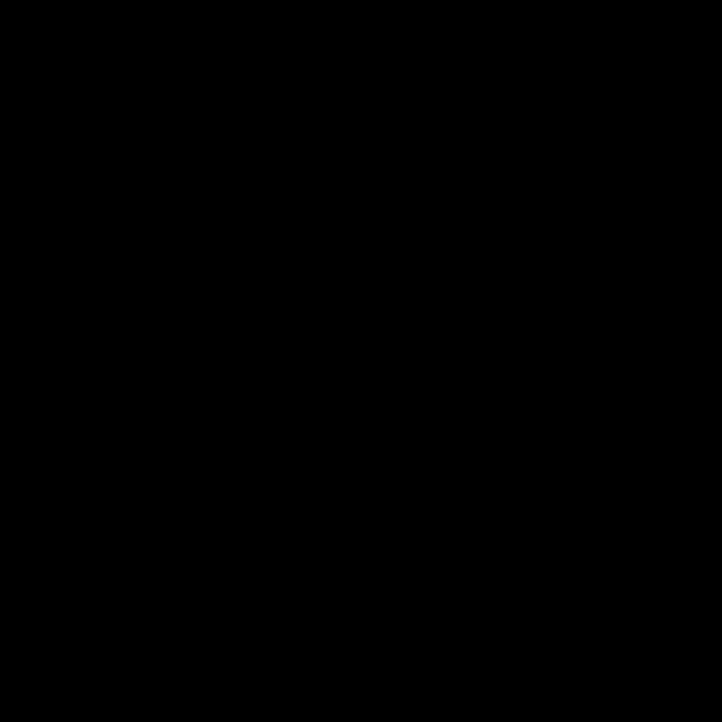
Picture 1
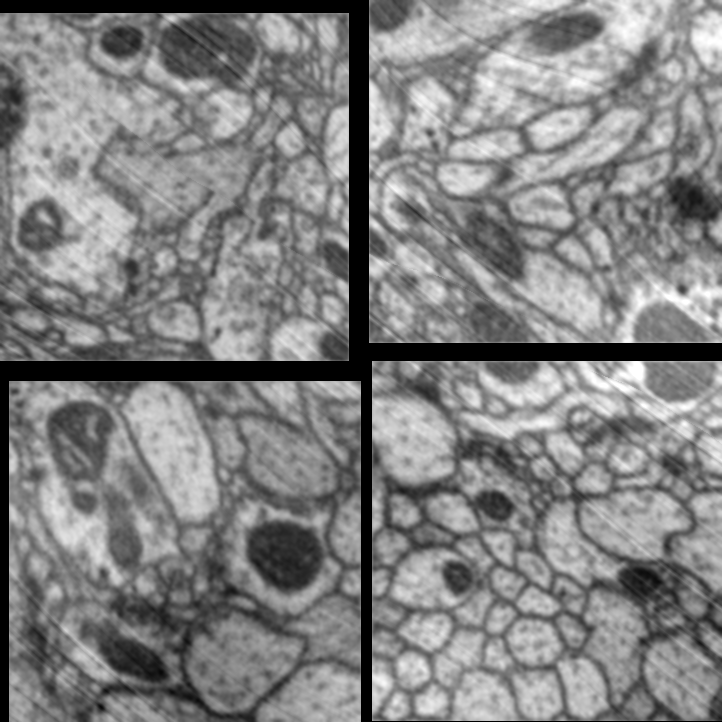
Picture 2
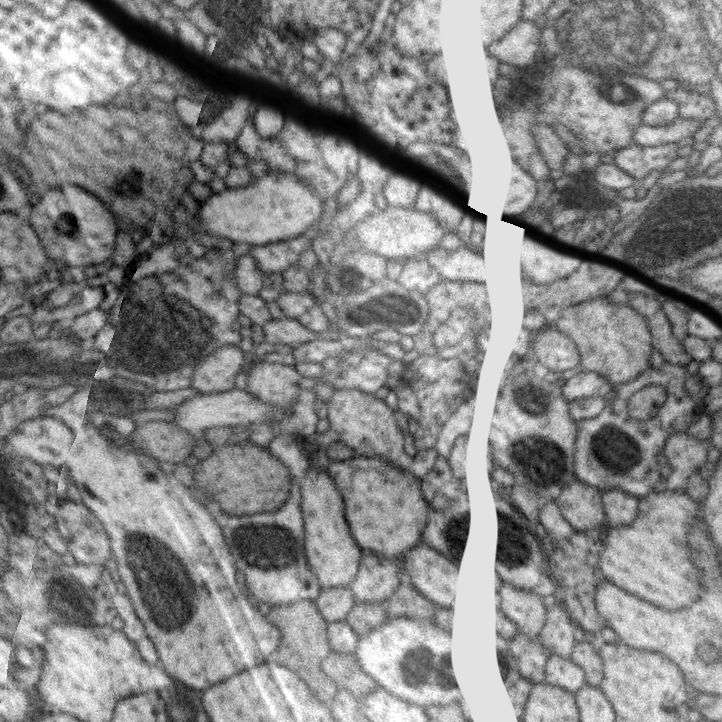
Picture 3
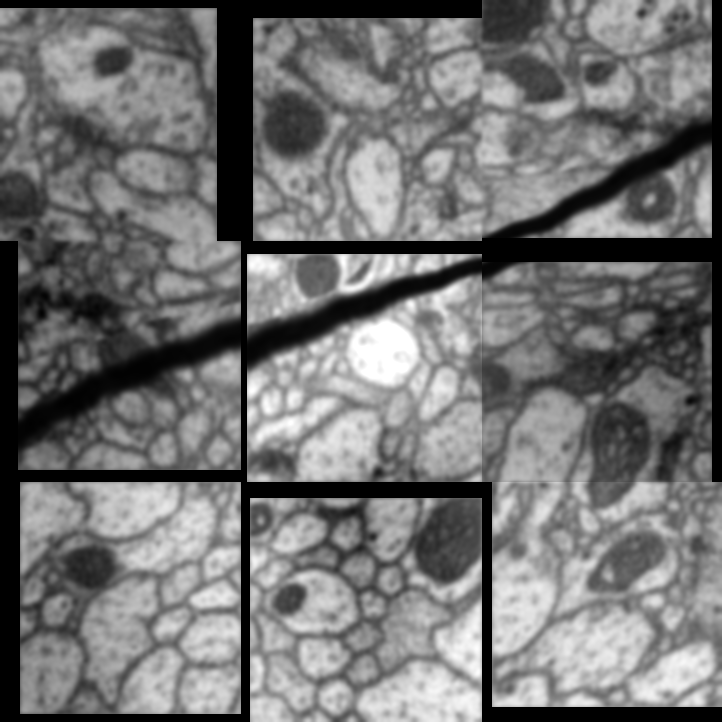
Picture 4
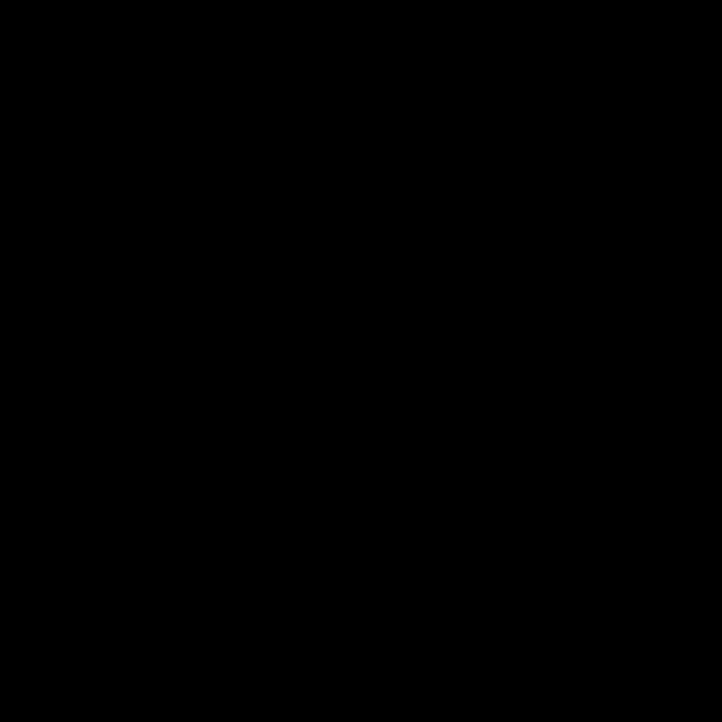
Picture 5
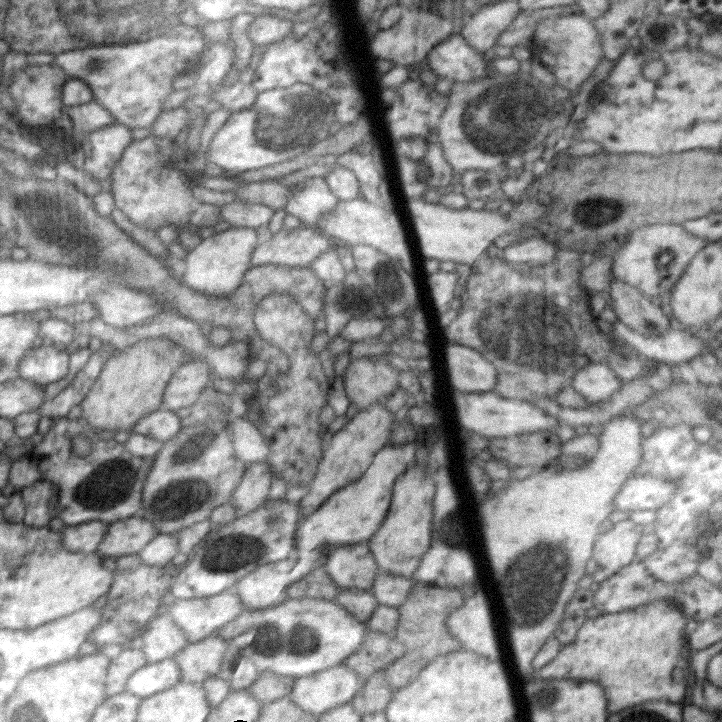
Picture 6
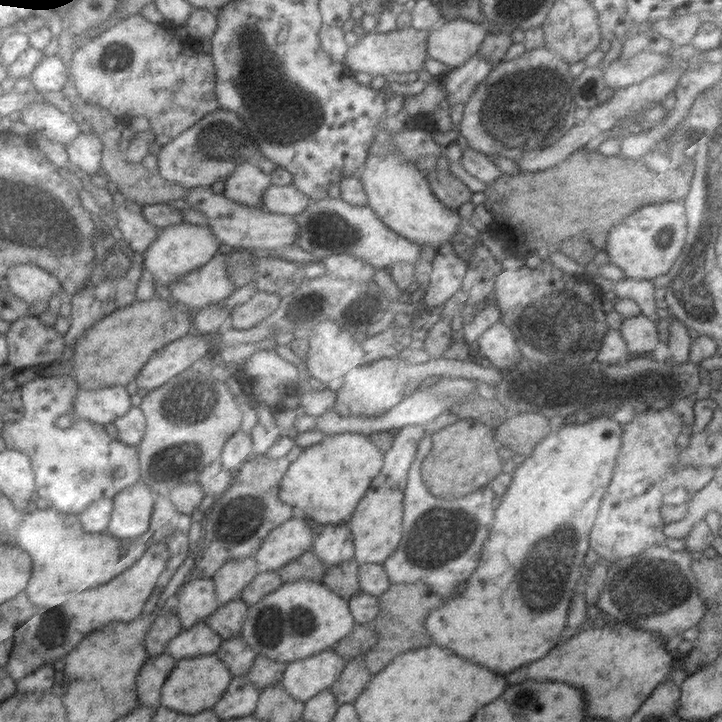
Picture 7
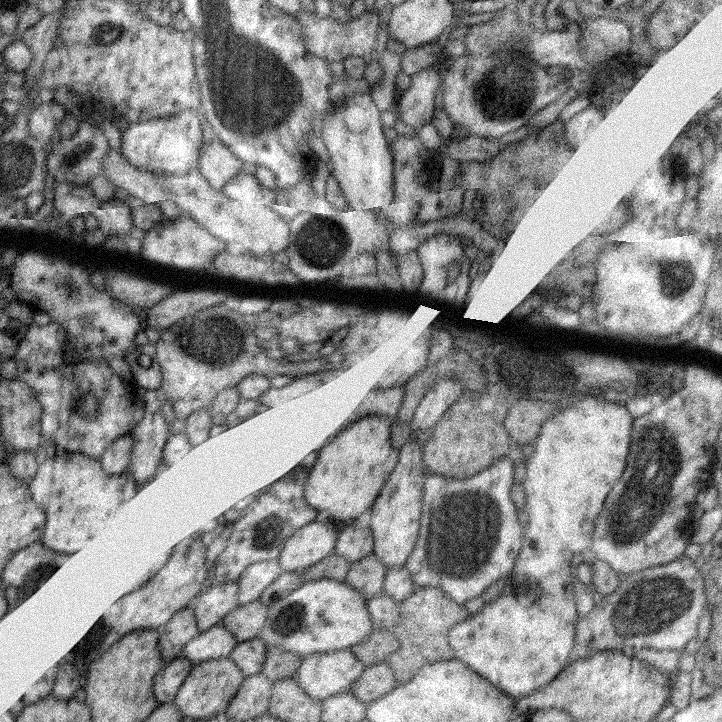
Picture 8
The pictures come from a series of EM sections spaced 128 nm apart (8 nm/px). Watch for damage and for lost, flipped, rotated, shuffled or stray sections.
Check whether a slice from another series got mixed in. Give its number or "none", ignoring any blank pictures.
none

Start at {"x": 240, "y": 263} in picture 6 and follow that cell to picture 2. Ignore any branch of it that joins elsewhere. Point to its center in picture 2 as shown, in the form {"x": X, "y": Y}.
{"x": 546, "y": 207}

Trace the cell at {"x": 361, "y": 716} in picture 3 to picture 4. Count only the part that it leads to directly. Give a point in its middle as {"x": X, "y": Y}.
{"x": 365, "y": 668}

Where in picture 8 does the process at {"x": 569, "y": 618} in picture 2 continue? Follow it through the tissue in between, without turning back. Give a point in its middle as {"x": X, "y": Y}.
{"x": 167, "y": 683}

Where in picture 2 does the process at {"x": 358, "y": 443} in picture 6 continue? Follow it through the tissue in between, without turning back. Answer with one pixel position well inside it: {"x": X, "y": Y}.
{"x": 305, "y": 353}

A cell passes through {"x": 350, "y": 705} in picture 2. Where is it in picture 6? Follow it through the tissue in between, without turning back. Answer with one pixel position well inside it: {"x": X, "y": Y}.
{"x": 459, "y": 693}

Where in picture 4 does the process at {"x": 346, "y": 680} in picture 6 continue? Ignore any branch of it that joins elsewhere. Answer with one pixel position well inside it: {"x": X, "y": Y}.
{"x": 317, "y": 656}

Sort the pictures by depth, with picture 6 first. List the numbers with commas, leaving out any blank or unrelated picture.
6, 3, 7, 8, 4, 2

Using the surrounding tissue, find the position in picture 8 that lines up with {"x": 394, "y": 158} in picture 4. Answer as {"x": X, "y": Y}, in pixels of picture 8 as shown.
{"x": 360, "y": 112}

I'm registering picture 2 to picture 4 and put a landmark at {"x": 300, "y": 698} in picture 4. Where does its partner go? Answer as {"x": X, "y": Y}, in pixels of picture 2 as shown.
{"x": 449, "y": 679}

